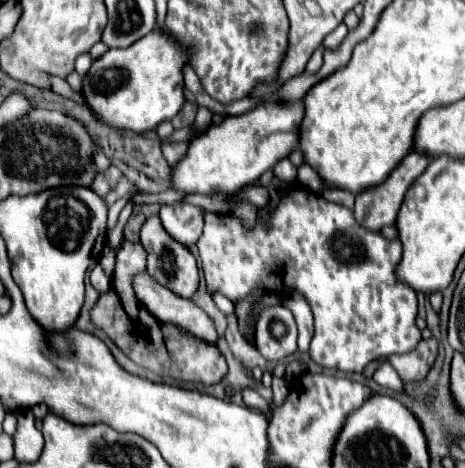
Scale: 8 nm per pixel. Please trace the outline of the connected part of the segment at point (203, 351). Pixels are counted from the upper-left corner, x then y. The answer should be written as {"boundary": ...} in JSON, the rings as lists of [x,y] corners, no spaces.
{"boundary":[[[122,238],[120,248],[116,252],[116,270],[112,278],[112,288],[108,294],[102,294],[96,302],[96,306],[90,310],[90,320],[96,328],[102,328],[106,336],[136,364],[144,366],[146,370],[168,376],[174,380],[184,380],[184,382],[200,382],[200,384],[218,384],[226,372],[226,360],[218,352],[216,346],[200,342],[192,336],[182,336],[174,326],[162,326],[164,340],[162,344],[150,342],[146,336],[138,334],[138,318],[144,314],[144,306],[136,302],[136,296],[132,294],[132,274],[138,274],[140,270],[146,268],[146,250],[140,242],[130,242]]]}

